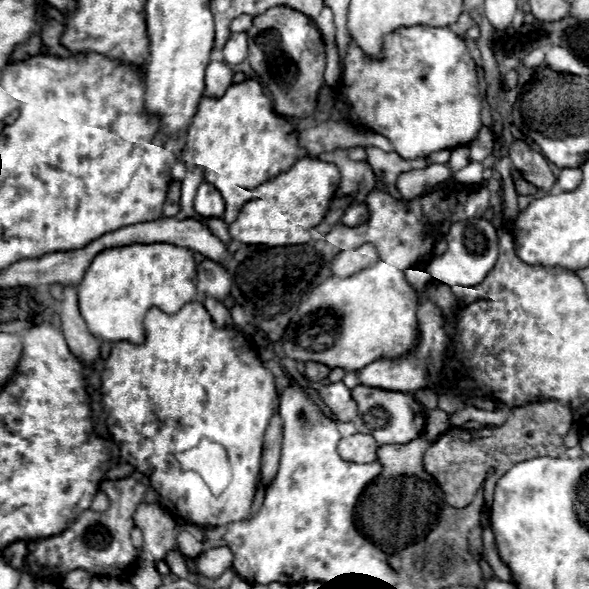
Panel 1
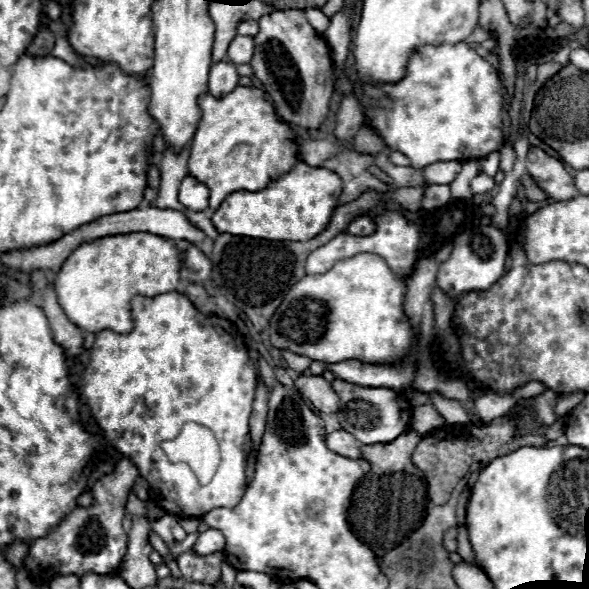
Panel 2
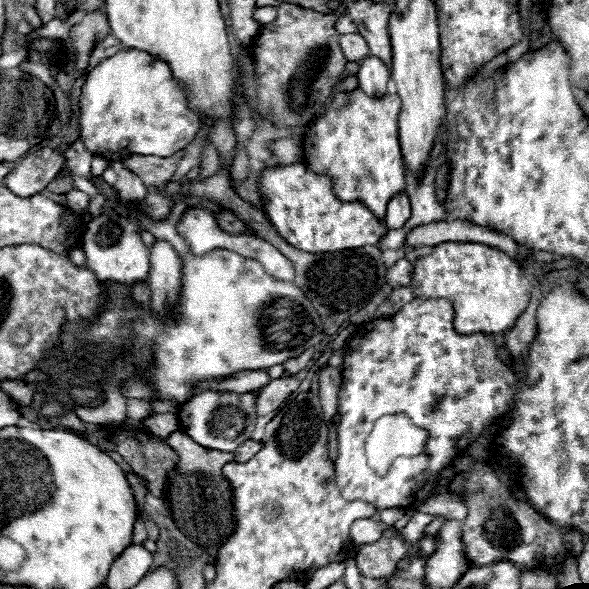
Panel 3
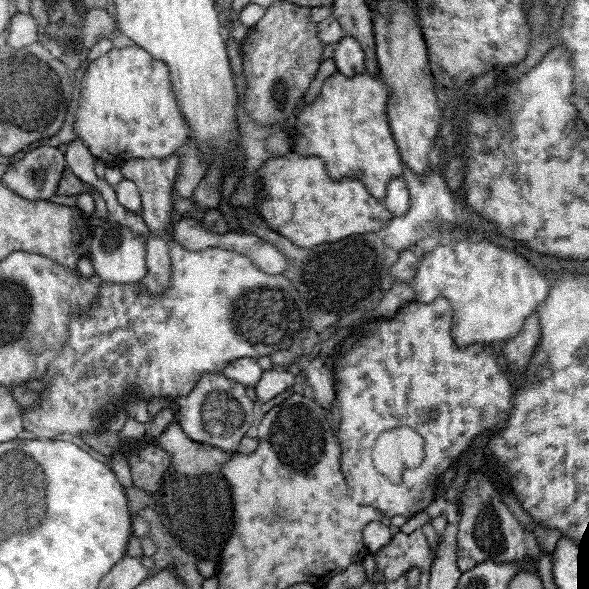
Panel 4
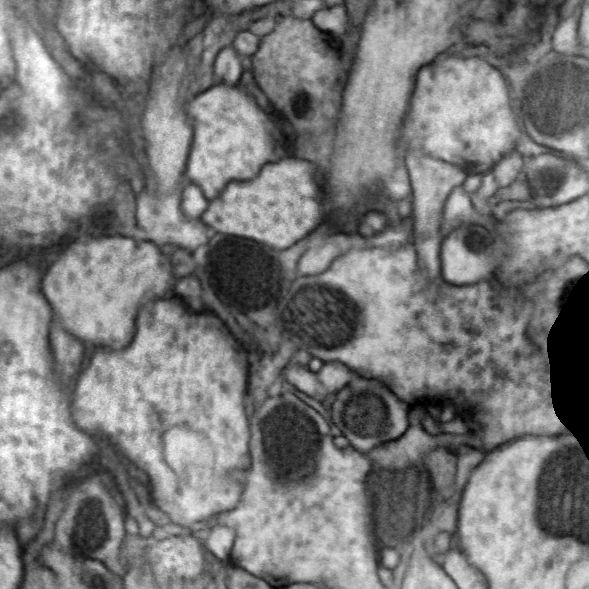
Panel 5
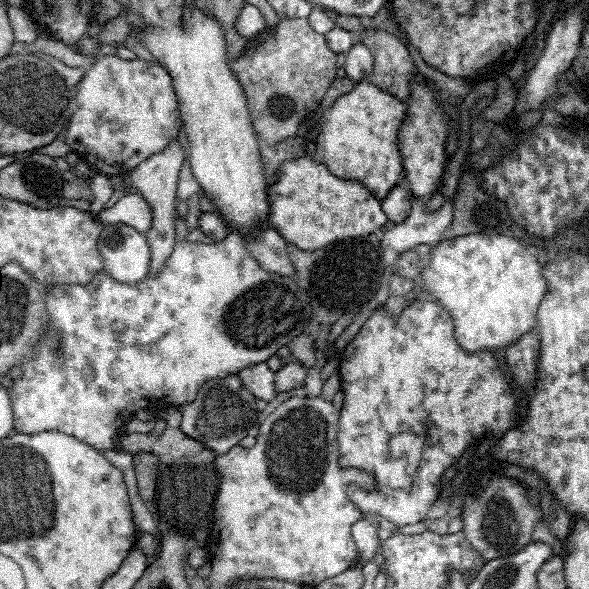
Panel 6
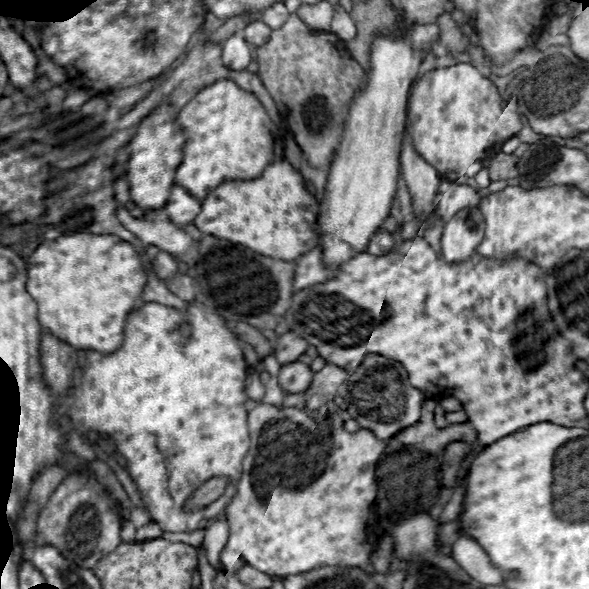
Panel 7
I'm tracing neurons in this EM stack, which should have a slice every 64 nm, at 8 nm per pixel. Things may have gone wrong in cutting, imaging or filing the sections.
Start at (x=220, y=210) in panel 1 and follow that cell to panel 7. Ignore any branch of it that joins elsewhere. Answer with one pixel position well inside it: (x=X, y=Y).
(x=182, y=208)

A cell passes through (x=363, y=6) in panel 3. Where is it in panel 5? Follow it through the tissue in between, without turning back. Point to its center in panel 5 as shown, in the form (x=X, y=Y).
(x=207, y=44)

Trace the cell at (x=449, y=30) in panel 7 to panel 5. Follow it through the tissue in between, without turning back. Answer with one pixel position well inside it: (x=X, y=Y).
(x=483, y=34)

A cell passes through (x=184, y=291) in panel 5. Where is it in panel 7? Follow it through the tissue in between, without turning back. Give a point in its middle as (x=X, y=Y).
(x=183, y=287)

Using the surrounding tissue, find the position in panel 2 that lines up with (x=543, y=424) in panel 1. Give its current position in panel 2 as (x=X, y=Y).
(x=532, y=417)

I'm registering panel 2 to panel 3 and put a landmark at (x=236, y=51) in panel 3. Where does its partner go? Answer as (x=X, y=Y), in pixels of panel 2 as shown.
(x=347, y=59)

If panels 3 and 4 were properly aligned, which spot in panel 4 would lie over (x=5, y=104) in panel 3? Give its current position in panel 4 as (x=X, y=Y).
(x=8, y=94)

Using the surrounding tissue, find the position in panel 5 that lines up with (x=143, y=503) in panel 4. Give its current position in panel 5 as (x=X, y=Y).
(x=447, y=499)

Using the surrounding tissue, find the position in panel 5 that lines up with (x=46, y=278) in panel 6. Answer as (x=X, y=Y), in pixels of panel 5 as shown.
(x=542, y=278)

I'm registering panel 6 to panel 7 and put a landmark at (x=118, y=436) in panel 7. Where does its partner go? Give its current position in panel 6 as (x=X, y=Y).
(x=466, y=432)

